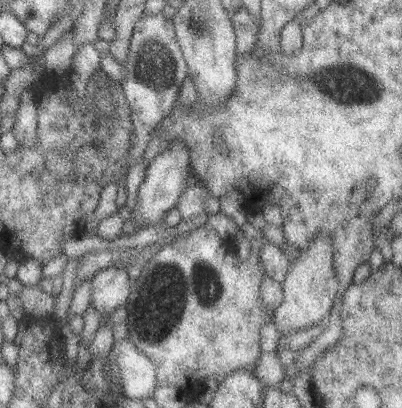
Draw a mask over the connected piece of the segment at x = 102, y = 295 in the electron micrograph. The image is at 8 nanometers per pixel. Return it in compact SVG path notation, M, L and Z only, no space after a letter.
M111 265L98 270L90 279L90 307L102 320L116 308L126 304L130 281L127 273Z

